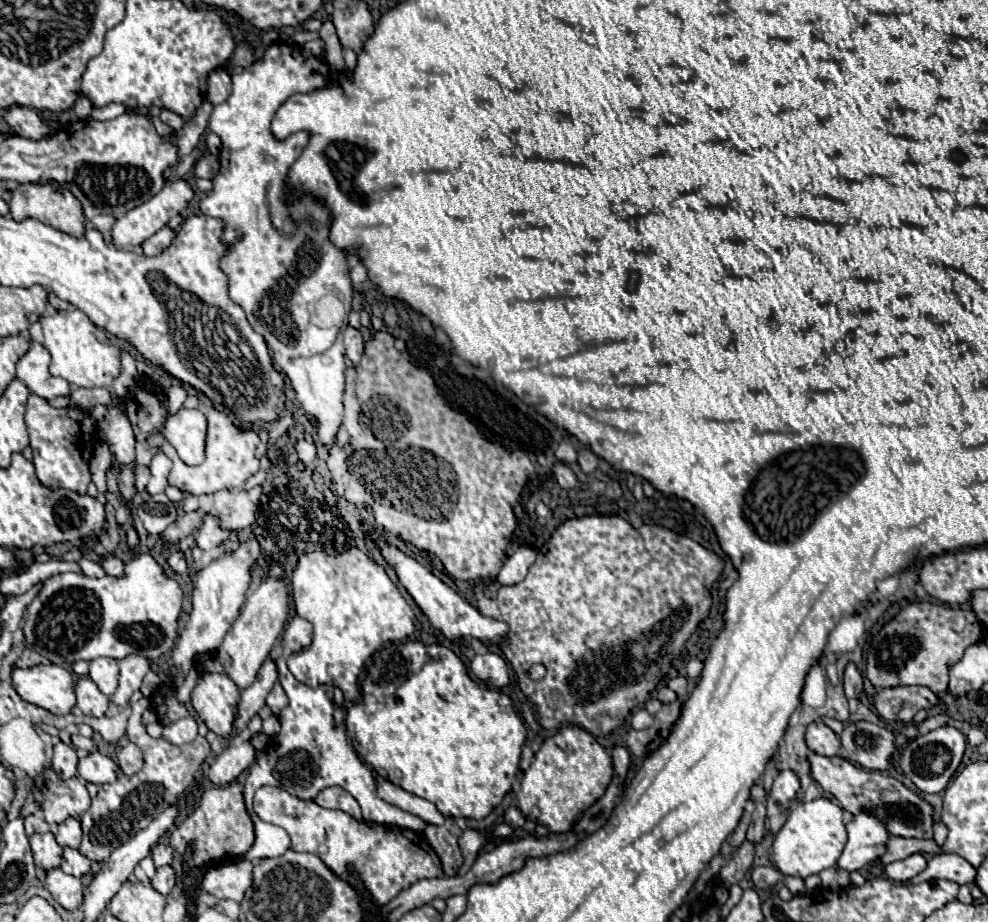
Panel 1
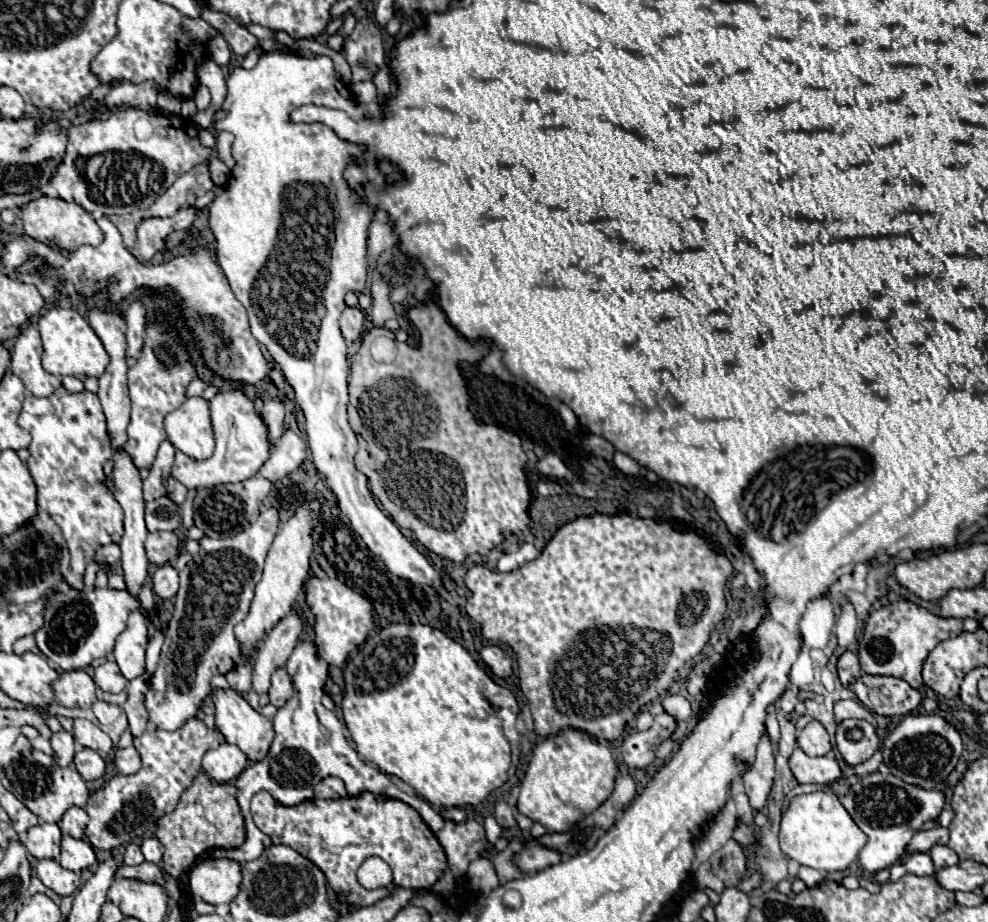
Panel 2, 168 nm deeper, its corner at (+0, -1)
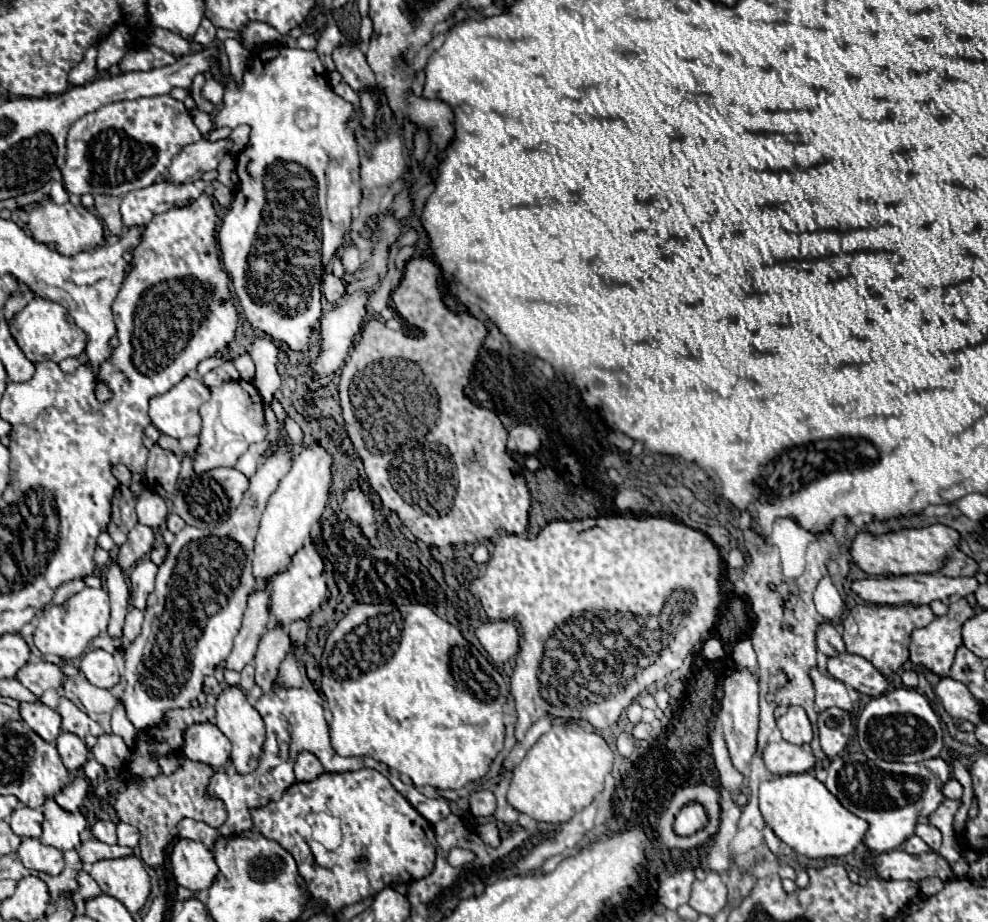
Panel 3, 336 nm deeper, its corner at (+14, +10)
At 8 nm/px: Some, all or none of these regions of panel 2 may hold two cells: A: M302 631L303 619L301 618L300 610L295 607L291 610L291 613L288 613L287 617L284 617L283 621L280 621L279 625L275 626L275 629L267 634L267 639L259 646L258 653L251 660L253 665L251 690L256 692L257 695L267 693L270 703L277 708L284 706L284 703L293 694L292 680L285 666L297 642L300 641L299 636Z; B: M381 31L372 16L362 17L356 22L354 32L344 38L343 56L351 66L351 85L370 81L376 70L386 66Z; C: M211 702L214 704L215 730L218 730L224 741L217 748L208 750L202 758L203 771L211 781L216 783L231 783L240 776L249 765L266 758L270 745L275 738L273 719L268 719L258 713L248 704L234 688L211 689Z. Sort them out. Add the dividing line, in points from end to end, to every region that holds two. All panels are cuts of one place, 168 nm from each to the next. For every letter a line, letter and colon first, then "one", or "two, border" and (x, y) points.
A: two, border (284, 668), (280, 667), (270, 677), (267, 693)
B: one
C: two, border (224, 741), (235, 745), (250, 761)

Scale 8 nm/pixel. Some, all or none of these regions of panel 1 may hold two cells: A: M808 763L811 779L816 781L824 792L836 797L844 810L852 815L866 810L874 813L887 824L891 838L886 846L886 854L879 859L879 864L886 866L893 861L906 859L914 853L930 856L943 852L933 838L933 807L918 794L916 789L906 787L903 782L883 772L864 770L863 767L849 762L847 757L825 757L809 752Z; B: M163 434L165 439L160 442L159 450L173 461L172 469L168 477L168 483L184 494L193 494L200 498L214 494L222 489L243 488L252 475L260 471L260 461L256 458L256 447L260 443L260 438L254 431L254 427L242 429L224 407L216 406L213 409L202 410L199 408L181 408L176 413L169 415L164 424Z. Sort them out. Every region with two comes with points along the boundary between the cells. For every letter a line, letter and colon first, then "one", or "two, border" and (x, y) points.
A: two, border (891, 836), (899, 835), (917, 839), (932, 838)
B: two, border (204, 410), (206, 437), (204, 457), (199, 464), (187, 464), (177, 455), (165, 437)

